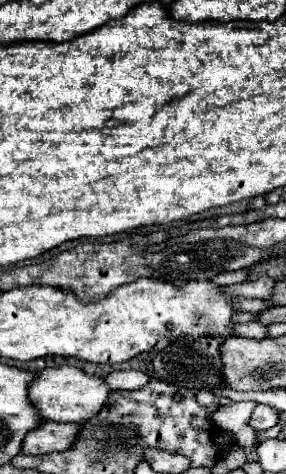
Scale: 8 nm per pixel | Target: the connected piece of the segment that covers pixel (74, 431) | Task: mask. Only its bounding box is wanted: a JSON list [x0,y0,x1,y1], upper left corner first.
[24,422,80,454]

